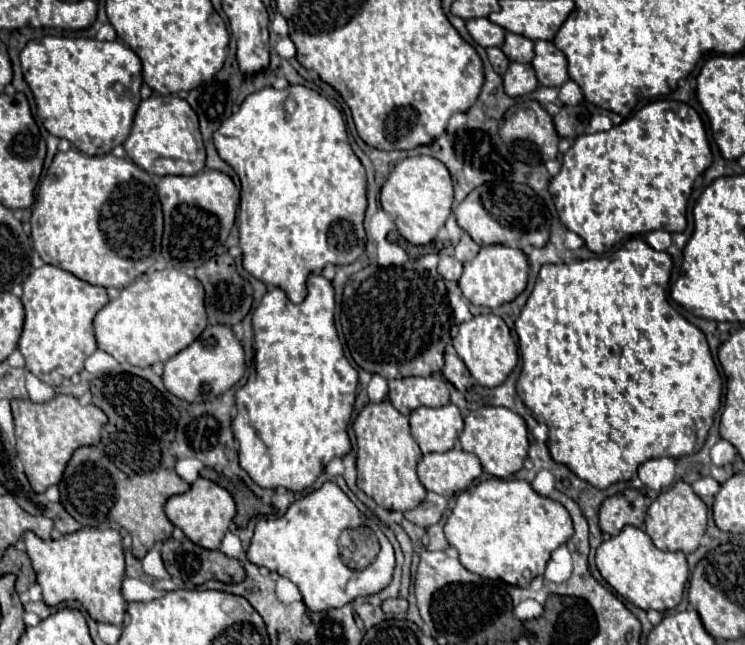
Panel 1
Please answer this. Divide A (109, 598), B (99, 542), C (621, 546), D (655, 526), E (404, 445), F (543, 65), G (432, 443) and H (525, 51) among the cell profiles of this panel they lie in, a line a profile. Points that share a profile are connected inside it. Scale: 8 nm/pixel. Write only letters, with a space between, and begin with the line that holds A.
A B
C
D
E
F
G
H

